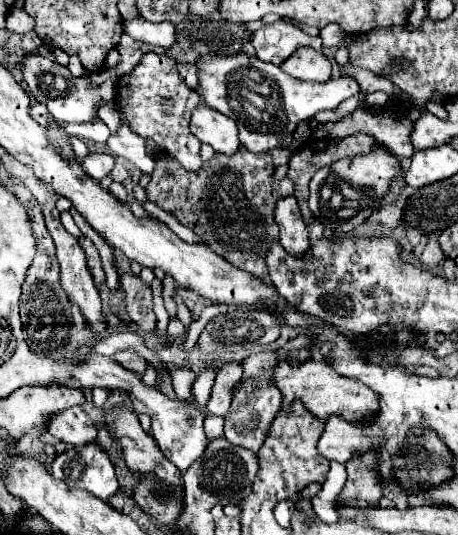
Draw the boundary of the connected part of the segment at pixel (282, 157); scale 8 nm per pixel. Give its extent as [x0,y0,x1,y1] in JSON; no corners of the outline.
[269,147,291,166]

